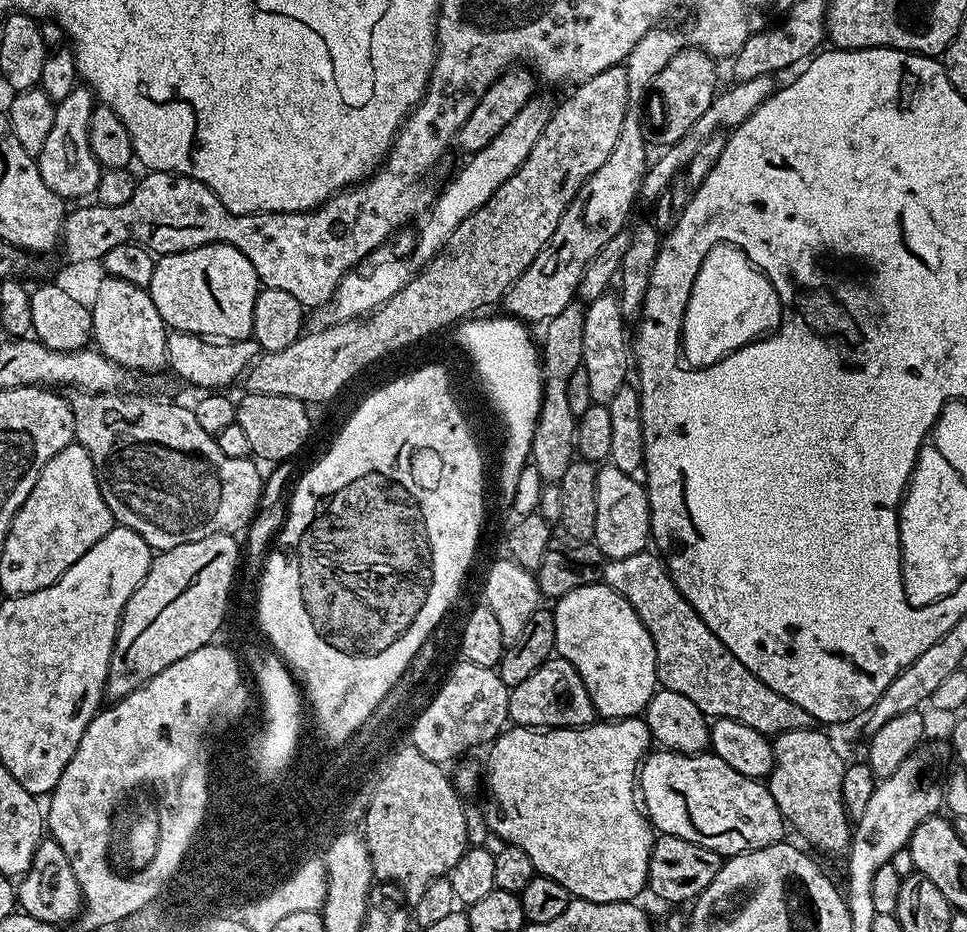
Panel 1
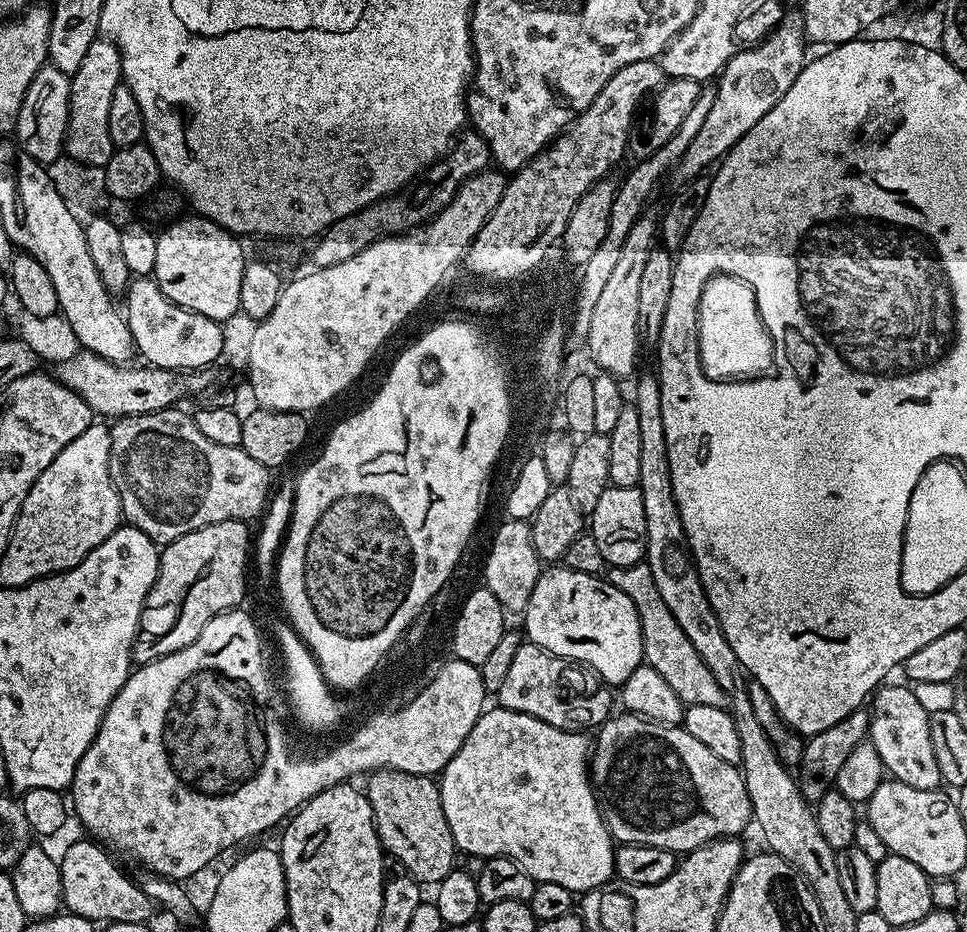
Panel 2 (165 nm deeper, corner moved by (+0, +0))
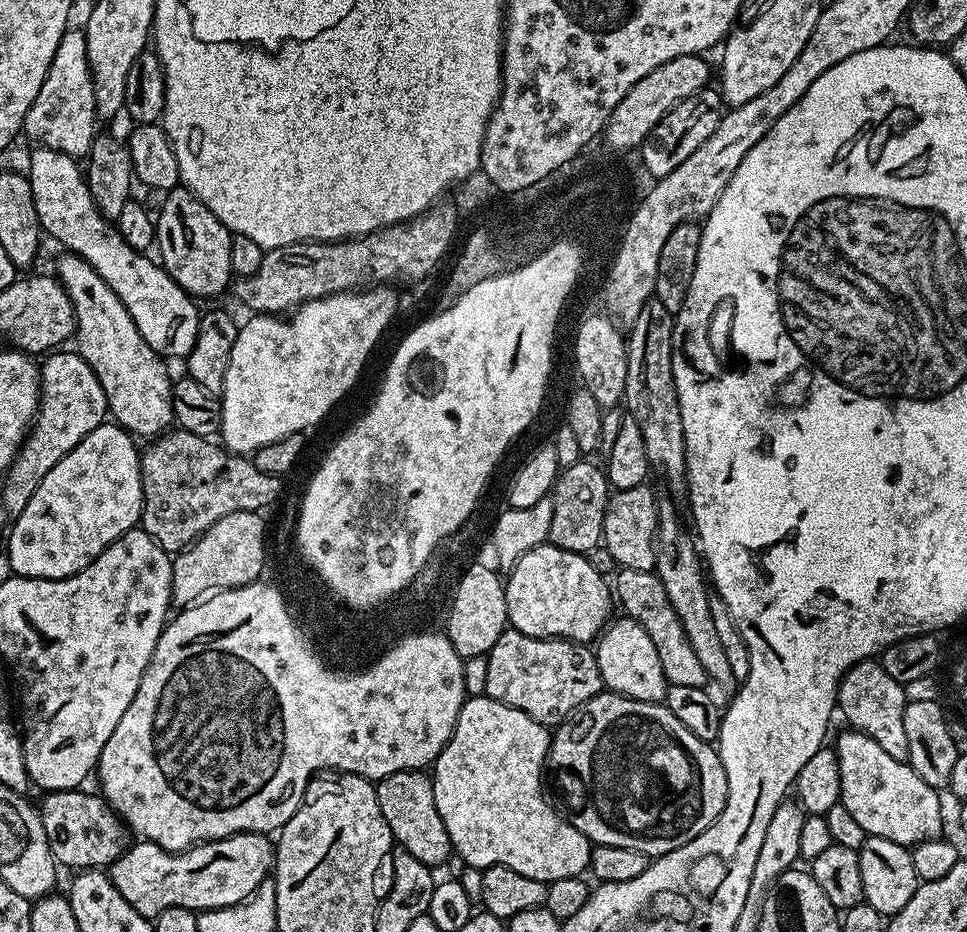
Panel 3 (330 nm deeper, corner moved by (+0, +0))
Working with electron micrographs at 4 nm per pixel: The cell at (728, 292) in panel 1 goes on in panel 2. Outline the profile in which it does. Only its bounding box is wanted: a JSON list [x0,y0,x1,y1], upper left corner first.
[698,274,774,380]

